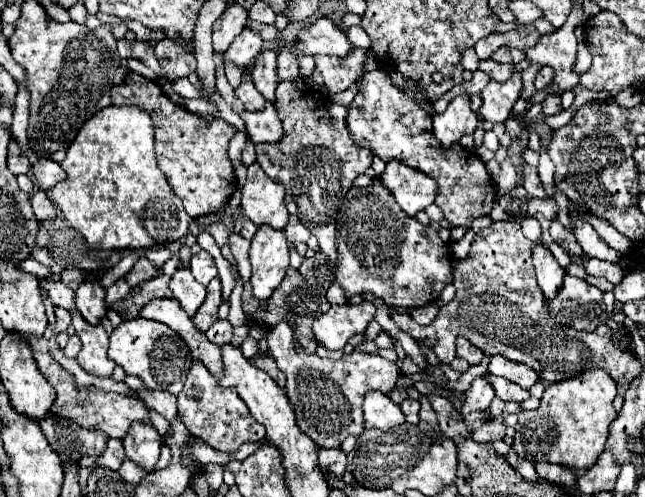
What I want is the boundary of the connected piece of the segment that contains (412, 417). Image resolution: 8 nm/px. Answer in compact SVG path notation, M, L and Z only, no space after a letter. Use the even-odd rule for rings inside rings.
M407 398L403 404L401 404L401 410L405 412L405 418L413 424L419 424L419 400L413 400L413 398Z

